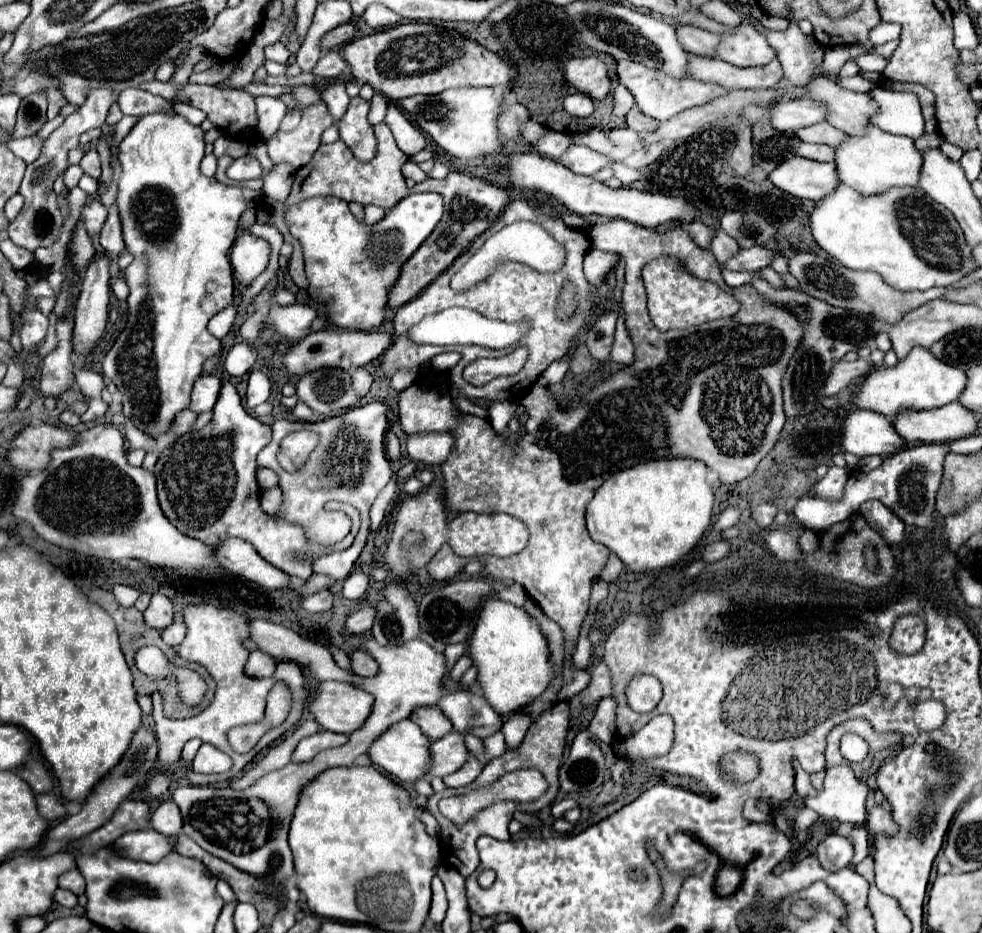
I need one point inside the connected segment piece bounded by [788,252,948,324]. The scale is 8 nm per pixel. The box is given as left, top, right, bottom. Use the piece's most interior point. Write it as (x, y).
(820, 276)

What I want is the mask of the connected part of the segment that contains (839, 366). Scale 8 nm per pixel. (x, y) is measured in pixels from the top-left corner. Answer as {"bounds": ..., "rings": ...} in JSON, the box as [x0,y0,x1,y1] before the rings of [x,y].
{"bounds":[824,358,870,396],"rings":[[[858,358],[856,362],[838,360],[838,362],[832,366],[832,370],[830,370],[830,374],[828,374],[828,380],[824,382],[824,396],[834,396],[834,394],[838,394],[842,388],[850,386],[850,382],[860,380],[868,370],[870,370],[868,360],[862,360],[862,358]]]}

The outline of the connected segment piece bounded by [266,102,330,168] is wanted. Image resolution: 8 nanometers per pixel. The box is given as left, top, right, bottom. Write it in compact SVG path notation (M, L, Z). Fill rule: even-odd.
M314 104L302 112L302 122L292 132L276 132L266 140L268 156L274 164L288 162L294 168L308 164L316 148L320 146L322 132L330 126L330 114L326 104Z

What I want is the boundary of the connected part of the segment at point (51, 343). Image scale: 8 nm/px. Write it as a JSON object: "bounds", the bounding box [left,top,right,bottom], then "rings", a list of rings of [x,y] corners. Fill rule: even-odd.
{"bounds":[36,311,58,358],"rings":[[[52,311],[49,316],[49,328],[46,335],[46,340],[38,346],[38,350],[36,350],[36,356],[40,356],[40,358],[44,358],[46,354],[50,354],[54,348],[56,348],[56,344],[58,344],[58,338],[56,338],[56,330],[55,324],[57,323],[57,318]]]}

